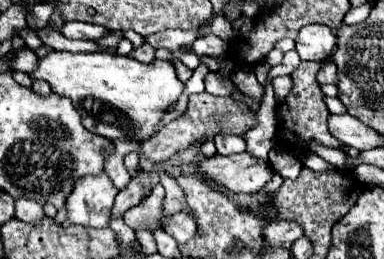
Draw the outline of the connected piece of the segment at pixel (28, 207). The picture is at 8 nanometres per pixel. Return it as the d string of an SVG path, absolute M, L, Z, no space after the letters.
M16 199L16 219L24 219L24 221L38 221L42 219L44 213L42 213L42 207L36 203L36 201L30 201L30 199Z

